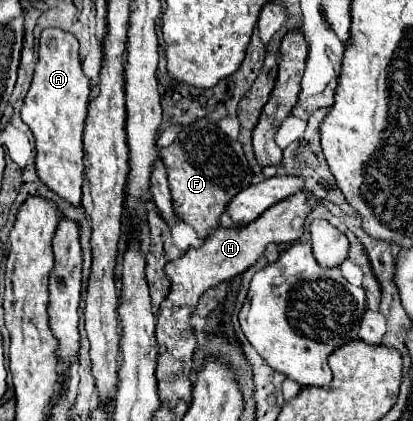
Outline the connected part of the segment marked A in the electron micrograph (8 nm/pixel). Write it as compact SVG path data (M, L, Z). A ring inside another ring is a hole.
M60 28L42 30L34 78L24 98L20 116L34 134L38 178L74 208L80 206L84 184L82 132L88 112L88 96L90 84L80 66L78 40Z

